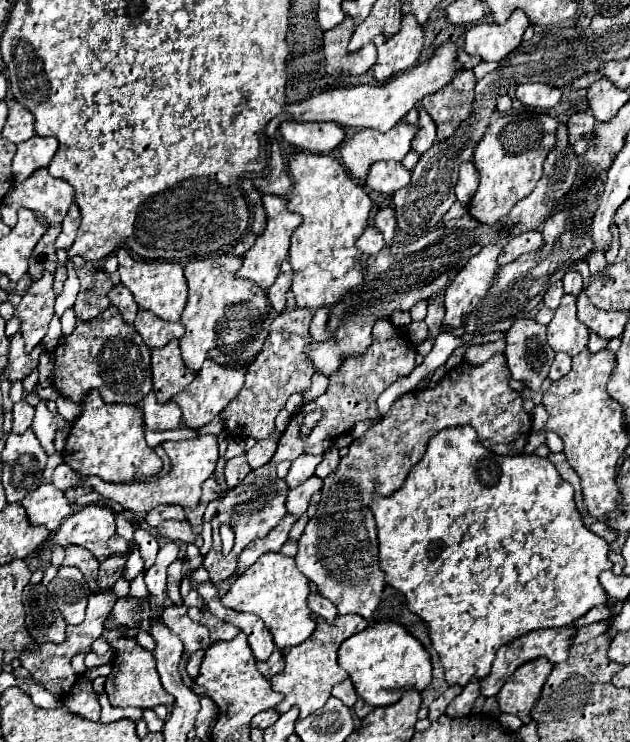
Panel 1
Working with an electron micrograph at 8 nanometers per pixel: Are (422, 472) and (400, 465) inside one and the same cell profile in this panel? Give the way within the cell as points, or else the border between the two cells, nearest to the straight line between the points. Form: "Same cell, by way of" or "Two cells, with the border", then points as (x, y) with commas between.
Two cells, with the border (375, 496), (376, 494), (391, 496), (393, 493), (396, 493), (405, 484), (411, 469), (424, 457), (428, 442), (436, 435)

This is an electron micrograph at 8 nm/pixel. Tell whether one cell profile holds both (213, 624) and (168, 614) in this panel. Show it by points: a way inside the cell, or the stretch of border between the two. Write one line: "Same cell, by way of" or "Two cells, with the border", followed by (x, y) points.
Two cells, with the border (189, 609), (188, 614), (190, 618), (207, 627), (212, 644)

